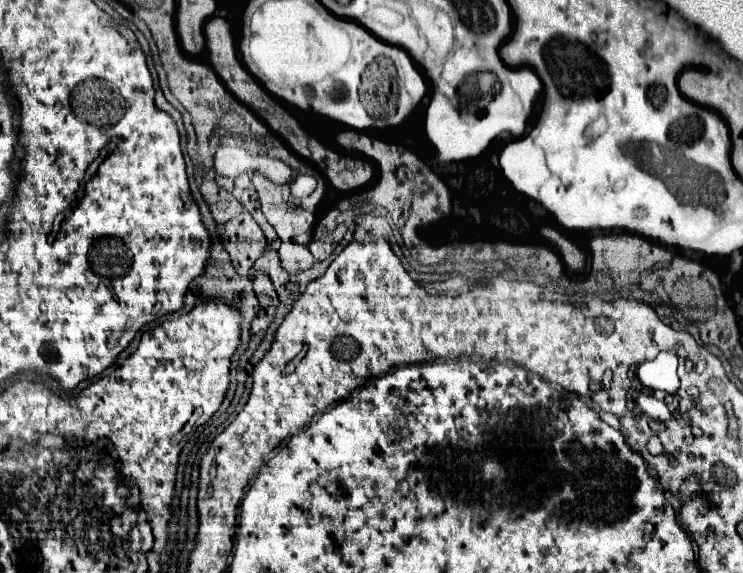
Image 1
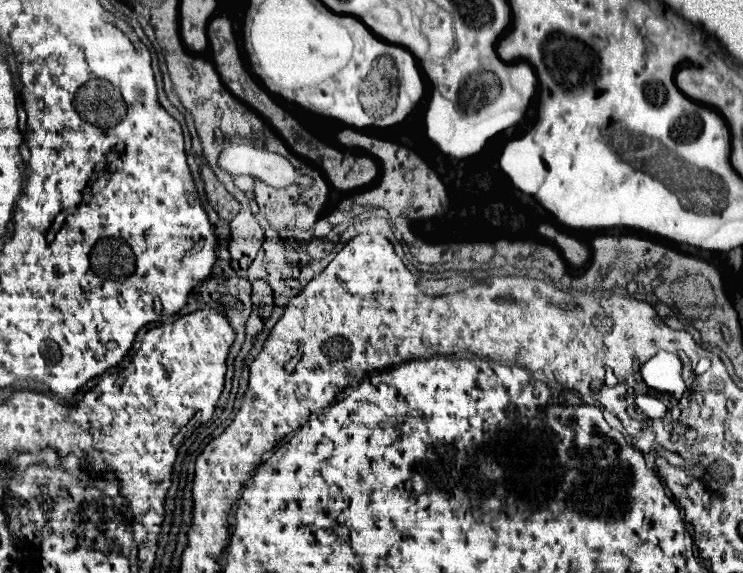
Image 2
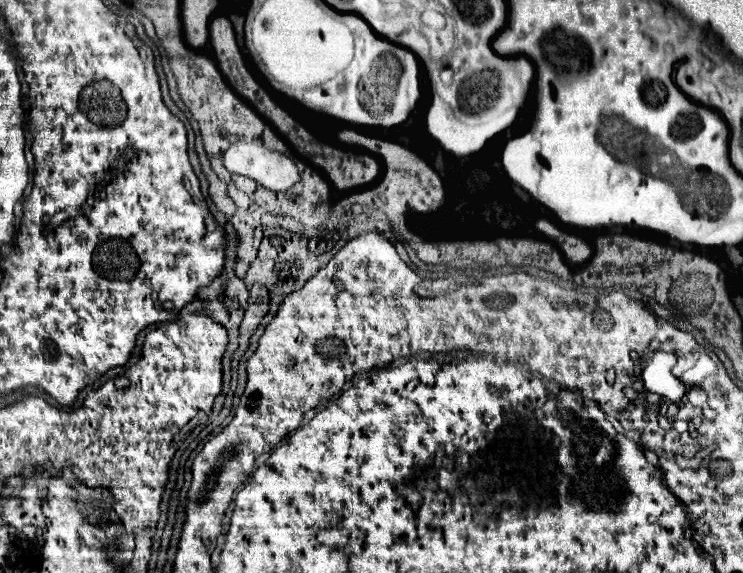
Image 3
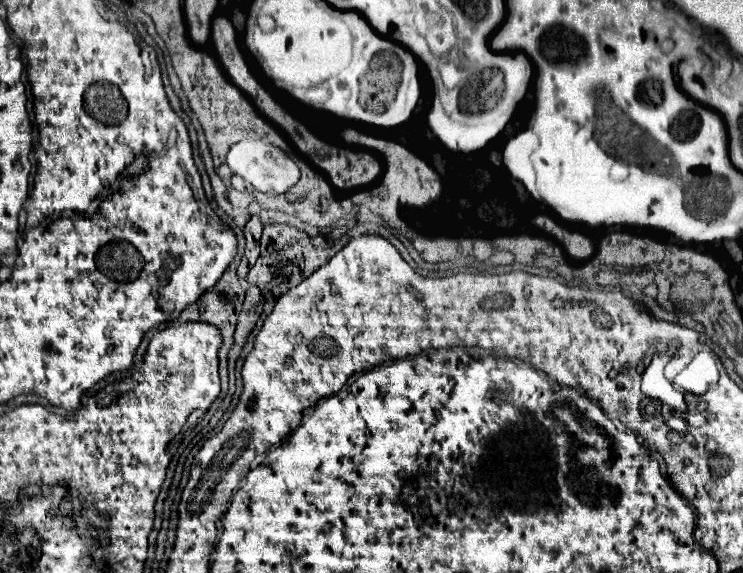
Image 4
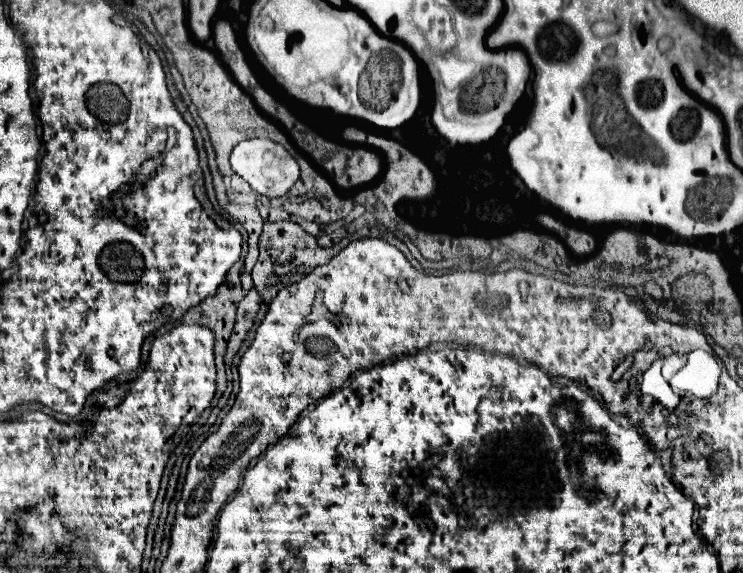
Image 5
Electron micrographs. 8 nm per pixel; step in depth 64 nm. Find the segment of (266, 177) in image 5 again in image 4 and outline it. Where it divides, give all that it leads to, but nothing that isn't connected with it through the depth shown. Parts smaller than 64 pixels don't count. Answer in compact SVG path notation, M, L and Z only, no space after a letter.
M242 140L242 142L234 144L226 154L226 162L228 162L232 174L246 178L258 192L272 194L272 196L288 192L300 180L298 166L280 148L260 142L260 140Z

